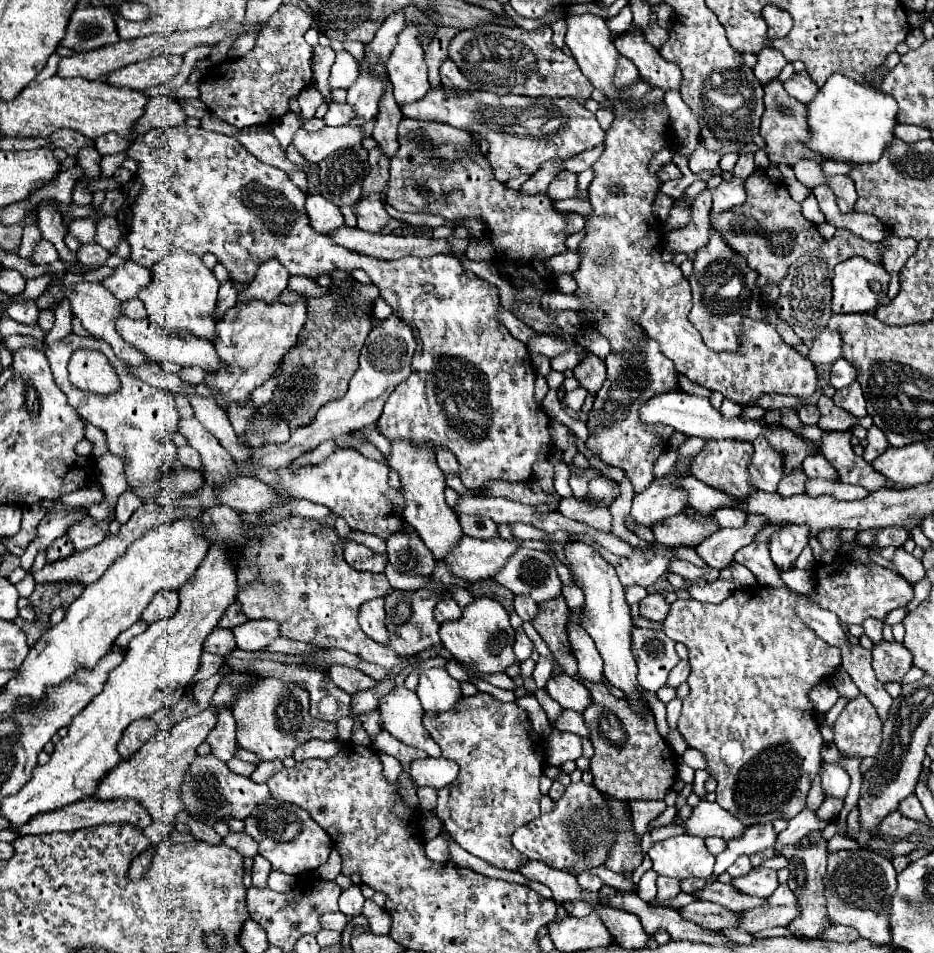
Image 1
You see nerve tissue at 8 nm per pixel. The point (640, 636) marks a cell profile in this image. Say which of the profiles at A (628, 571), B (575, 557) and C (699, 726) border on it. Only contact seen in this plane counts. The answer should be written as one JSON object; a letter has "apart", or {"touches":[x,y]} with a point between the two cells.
{"A":"apart","B":{"touches":[634,657]},"C":{"touches":[667,636]}}

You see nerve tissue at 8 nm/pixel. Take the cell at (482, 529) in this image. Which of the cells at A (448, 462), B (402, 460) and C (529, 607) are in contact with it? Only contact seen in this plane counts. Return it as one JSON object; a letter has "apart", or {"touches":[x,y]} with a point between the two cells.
{"A":"apart","B":{"touches":[460,525]},"C":"apart"}

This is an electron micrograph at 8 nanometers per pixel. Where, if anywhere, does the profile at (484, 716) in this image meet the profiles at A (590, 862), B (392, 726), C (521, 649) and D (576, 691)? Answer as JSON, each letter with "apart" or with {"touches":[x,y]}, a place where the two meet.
{"A":{"touches":[513,833]},"B":{"touches":[430,735]},"C":"apart","D":"apart"}

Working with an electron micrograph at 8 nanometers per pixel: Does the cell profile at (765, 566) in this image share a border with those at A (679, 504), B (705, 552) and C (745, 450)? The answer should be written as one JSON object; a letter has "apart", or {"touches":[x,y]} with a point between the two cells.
{"A":"apart","B":{"touches":[740,549]},"C":"apart"}

